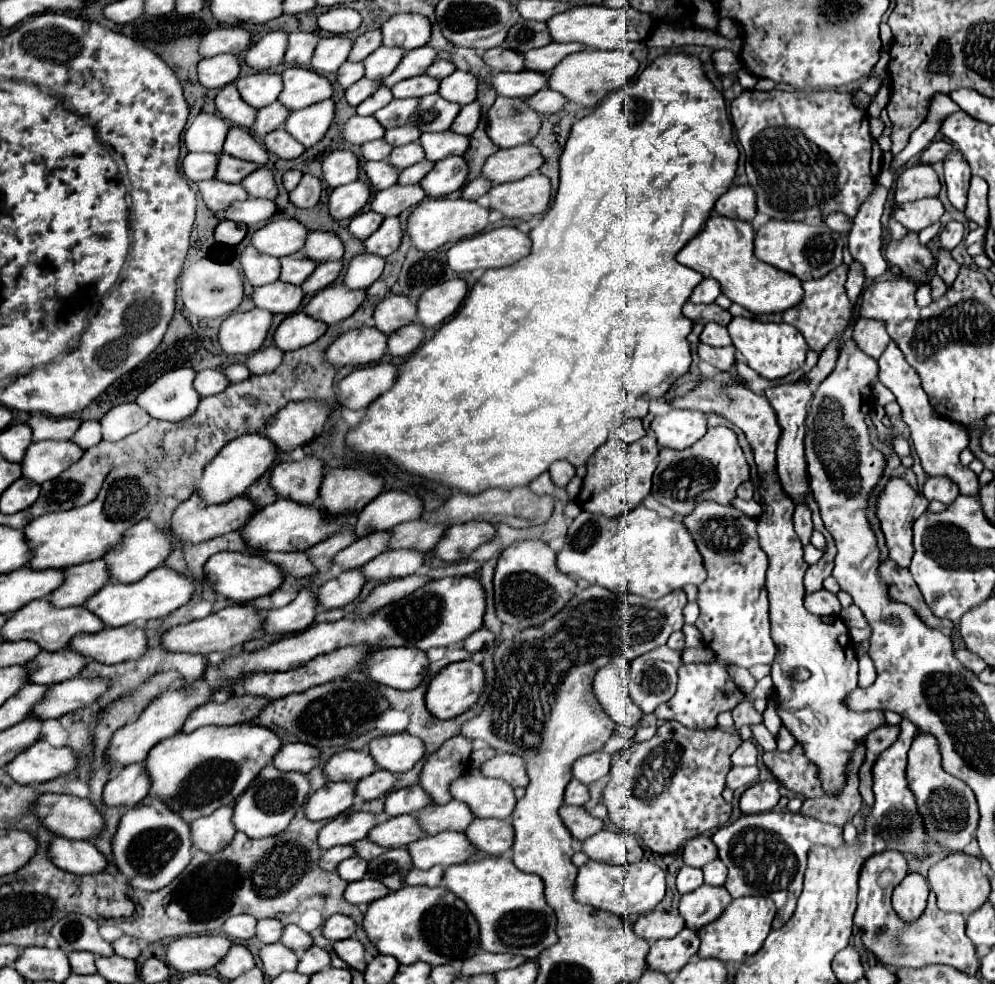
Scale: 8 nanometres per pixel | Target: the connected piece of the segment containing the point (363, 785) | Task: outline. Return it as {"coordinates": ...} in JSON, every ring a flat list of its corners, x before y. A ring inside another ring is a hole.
{"coordinates":[[377,770,371,776,361,778,357,782,357,786,355,786,355,792,363,800,375,800,375,798,381,798,387,792,391,792,393,786,395,786,395,782,397,782,395,774,391,774,387,770]]}

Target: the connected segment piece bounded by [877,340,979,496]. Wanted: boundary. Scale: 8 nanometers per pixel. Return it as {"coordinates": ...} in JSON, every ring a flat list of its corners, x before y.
{"coordinates":[[891,340,891,344,887,346,887,352,883,352,883,356,879,358,877,364,879,364,879,380,895,394,897,404,901,406,901,418,911,428,911,440,919,454,923,470,929,476,947,476,949,480,953,480,959,486,959,494,963,494,963,496,979,496,977,474,973,470,961,466,961,462,959,462,961,450,965,450,969,444,969,438,967,438,967,432,963,432,963,426,943,420,935,412,935,408,931,408,931,402,919,384,917,372,907,364,907,360,905,360,903,352,899,352,899,346,895,344,895,340]]}

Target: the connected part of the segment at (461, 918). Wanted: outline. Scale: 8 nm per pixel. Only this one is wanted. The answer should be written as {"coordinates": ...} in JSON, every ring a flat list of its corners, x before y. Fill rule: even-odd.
{"coordinates":[[403,886,369,904,363,928,381,954,395,956,401,964,427,962,431,966,465,960,479,952,479,924,467,904,449,888,437,886]]}

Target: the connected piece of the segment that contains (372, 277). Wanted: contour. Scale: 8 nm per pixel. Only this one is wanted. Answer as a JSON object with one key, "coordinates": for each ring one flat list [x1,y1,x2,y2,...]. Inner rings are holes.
{"coordinates":[[363,252,351,260,351,264,345,270,343,284,347,288,367,288,371,286,383,272,385,258,371,256,369,252]]}

